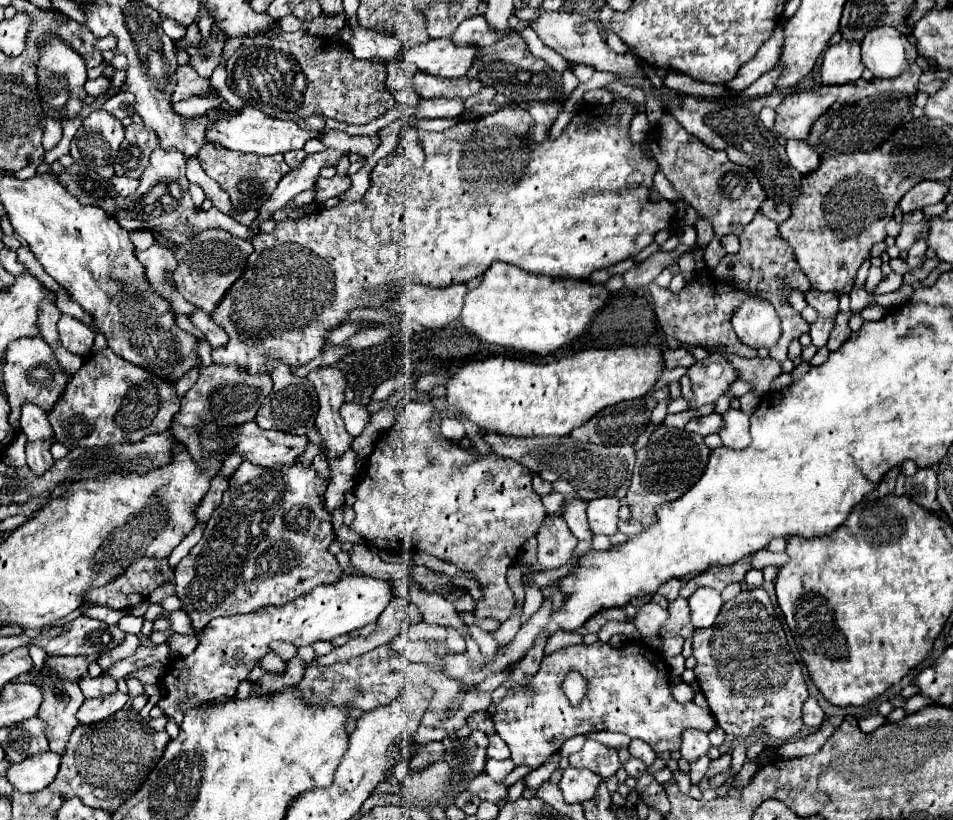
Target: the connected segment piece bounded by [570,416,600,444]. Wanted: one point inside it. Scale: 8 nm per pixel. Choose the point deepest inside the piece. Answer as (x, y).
(587, 433)

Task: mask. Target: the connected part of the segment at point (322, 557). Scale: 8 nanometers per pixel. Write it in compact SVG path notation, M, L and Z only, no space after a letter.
M248 460L240 464L240 468L230 478L230 488L224 492L222 504L212 512L210 520L206 522L202 540L190 550L188 556L184 556L178 562L176 572L174 572L176 574L176 596L182 600L182 610L190 612L190 620L192 620L192 628L194 630L202 630L212 618L218 618L218 616L246 614L246 612L252 612L252 610L268 606L268 604L274 604L274 606L286 604L288 600L294 600L298 596L310 592L318 584L332 584L332 582L336 582L336 580L342 578L340 564L334 558L334 554L330 554L330 550L328 550L330 542L336 536L334 536L334 530L332 530L332 514L326 510L326 504L324 504L324 492L326 492L326 488L328 488L328 480L320 478L314 468L304 468L304 466L272 466L272 468L262 468L262 466L250 464Z

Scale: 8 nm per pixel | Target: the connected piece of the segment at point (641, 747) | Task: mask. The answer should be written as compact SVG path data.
M632 740L630 742L630 754L634 756L634 758L640 758L644 764L652 764L654 760L656 760L656 752L646 744L646 742L642 742L642 740Z

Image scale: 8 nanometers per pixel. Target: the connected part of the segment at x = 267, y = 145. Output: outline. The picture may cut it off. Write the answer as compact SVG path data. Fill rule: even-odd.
M246 106L244 110L240 110L238 116L228 116L228 114L220 114L222 118L216 124L208 124L206 126L206 140L208 142L216 142L222 144L228 150L238 150L238 152L254 152L260 156L272 156L276 152L286 154L290 150L300 150L304 148L304 144L312 138L322 140L324 132L308 132L302 130L296 122L292 120L278 120L272 118L252 106Z

